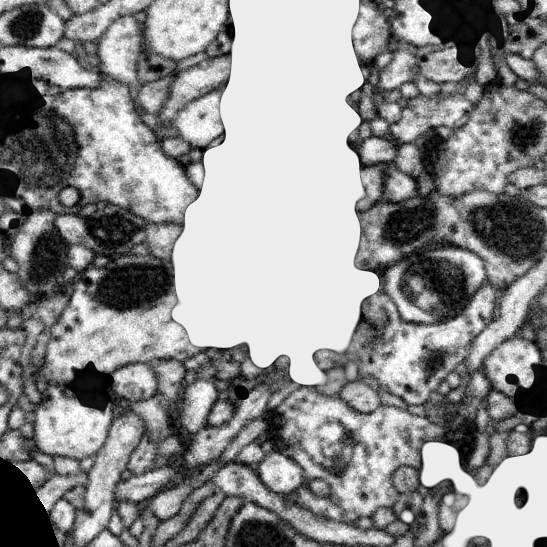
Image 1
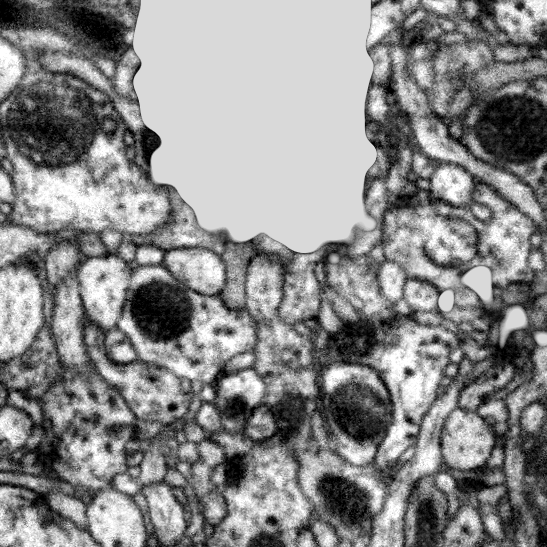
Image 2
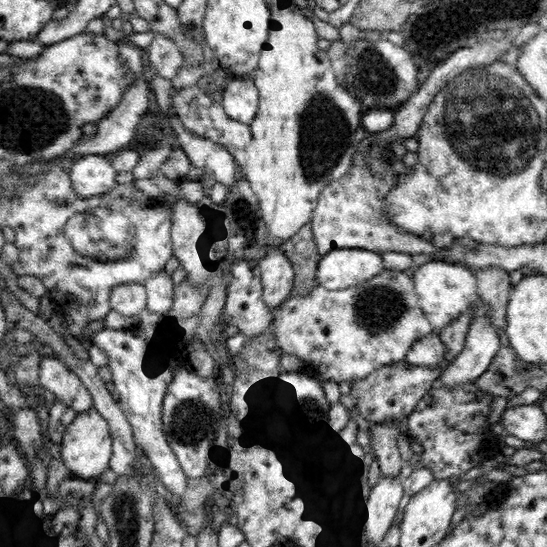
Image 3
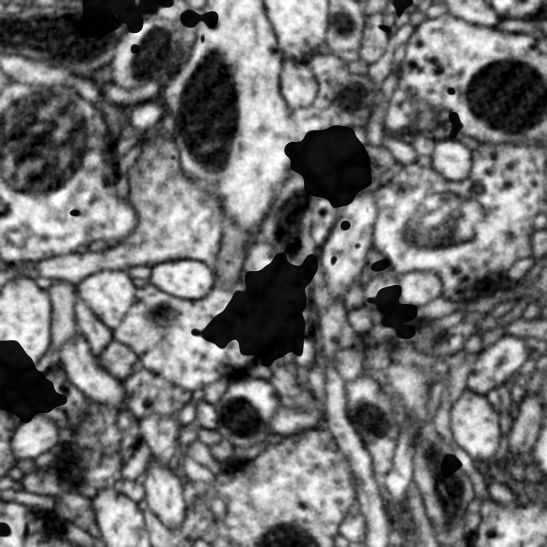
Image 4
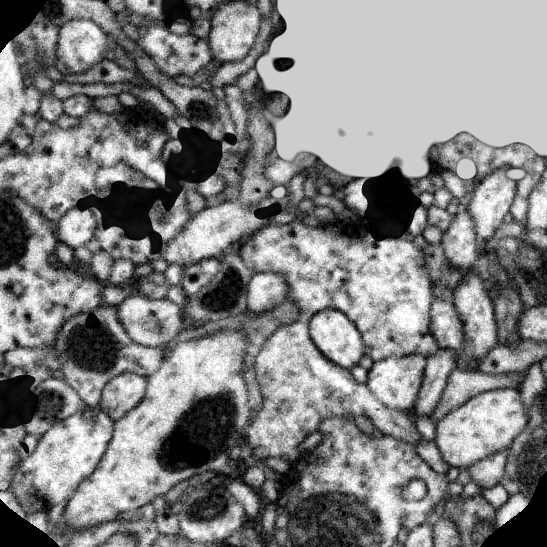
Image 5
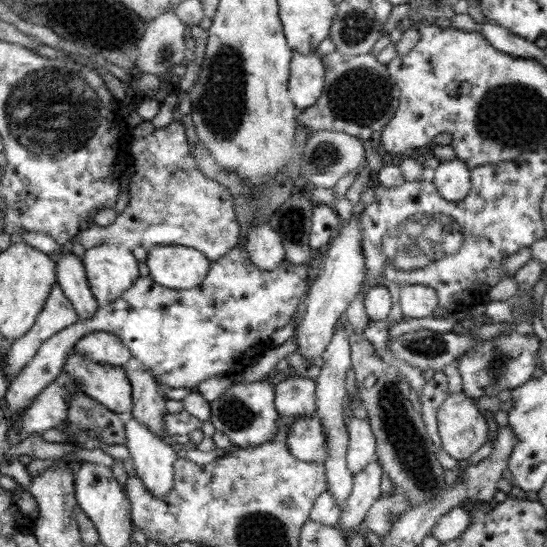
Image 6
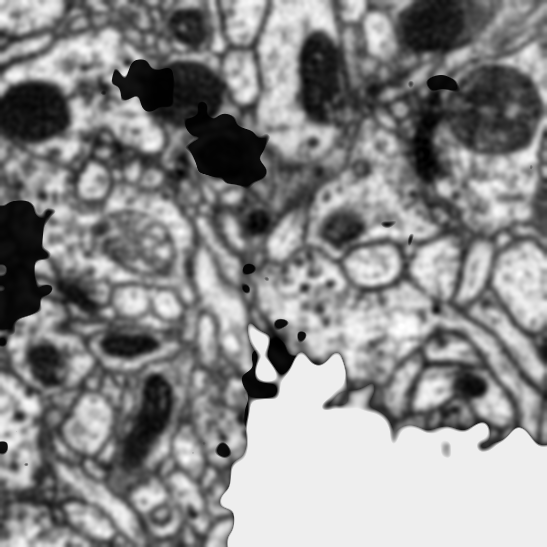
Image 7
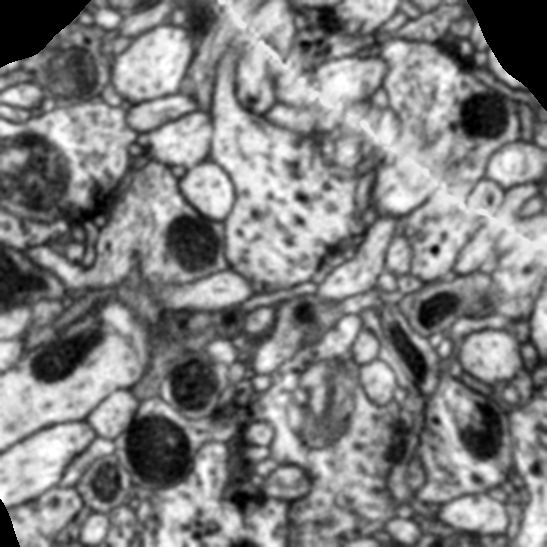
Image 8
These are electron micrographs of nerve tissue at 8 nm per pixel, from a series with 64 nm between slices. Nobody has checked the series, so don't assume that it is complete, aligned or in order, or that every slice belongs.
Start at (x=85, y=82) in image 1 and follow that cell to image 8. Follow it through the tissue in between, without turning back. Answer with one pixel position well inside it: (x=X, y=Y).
(x=28, y=94)

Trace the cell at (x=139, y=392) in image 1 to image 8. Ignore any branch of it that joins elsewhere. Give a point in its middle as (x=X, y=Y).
(x=112, y=416)

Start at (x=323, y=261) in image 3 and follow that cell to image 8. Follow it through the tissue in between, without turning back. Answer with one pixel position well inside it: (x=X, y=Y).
(x=207, y=186)

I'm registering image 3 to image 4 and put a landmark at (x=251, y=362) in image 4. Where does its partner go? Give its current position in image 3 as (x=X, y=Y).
(x=288, y=358)

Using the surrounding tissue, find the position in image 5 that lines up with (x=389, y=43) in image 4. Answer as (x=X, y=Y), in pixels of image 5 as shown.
(x=29, y=359)

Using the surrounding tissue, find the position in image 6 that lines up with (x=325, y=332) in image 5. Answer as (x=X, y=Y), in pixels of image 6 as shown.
(x=194, y=264)

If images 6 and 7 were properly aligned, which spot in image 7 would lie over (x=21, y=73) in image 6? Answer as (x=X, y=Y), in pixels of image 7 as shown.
(x=525, y=73)

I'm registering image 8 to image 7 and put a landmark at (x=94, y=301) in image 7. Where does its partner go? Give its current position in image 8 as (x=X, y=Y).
(x=400, y=417)

